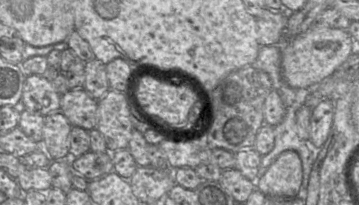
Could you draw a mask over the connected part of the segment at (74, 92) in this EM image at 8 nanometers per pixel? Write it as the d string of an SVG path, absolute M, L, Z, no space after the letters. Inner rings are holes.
M84 88L69 89L61 95L60 111L73 126L89 131L97 128L98 100Z

